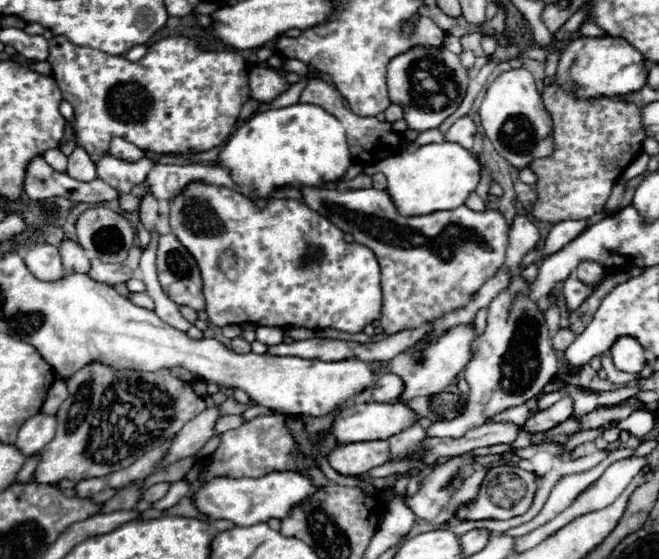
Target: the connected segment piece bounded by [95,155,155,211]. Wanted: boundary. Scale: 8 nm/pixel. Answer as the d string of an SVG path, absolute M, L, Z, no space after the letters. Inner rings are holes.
M103 155L95 161L97 177L115 187L117 191L121 191L119 201L125 211L139 209L139 201L135 197L129 197L129 189L141 183L153 165L155 163L149 157L143 157L139 161L123 161L111 155Z

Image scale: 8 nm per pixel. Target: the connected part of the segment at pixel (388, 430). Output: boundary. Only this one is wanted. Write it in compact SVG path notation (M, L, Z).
M367 401L353 405L353 409L345 409L333 433L337 433L337 439L341 443L389 439L391 435L415 425L417 419L417 413L413 413L413 409L405 403L391 405Z

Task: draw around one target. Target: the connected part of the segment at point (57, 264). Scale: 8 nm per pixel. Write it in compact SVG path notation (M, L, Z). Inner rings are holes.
M35 243L25 251L25 265L41 281L57 281L65 277L61 253L49 243Z

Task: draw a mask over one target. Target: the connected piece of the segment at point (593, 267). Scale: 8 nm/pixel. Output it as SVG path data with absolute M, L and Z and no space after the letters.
M585 263L575 269L575 277L589 287L597 287L603 281L603 275L605 275L605 269L601 269L601 265L597 263Z

